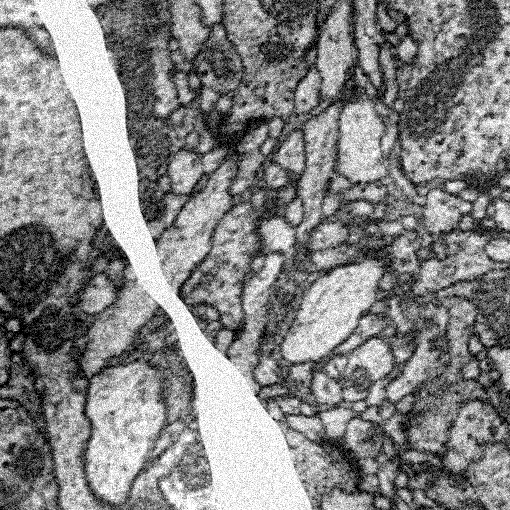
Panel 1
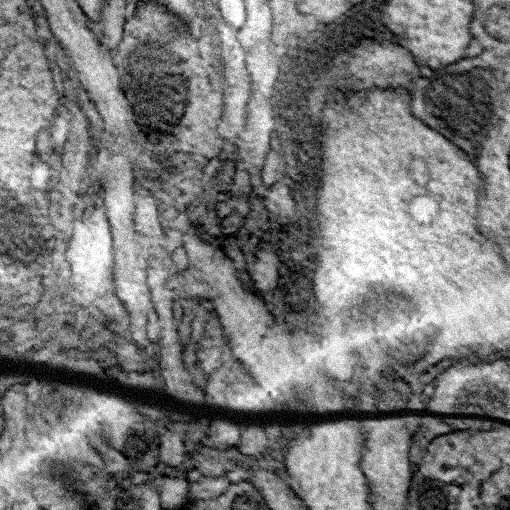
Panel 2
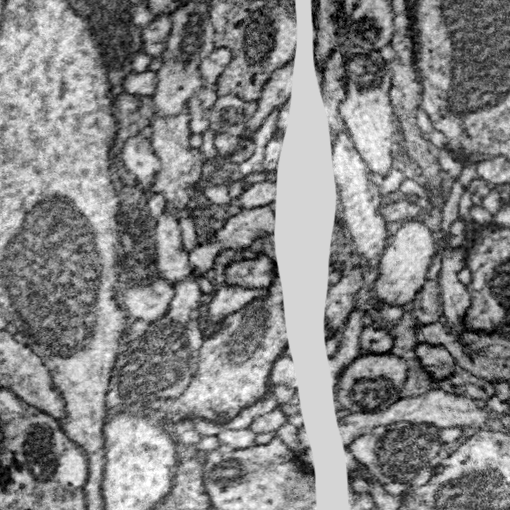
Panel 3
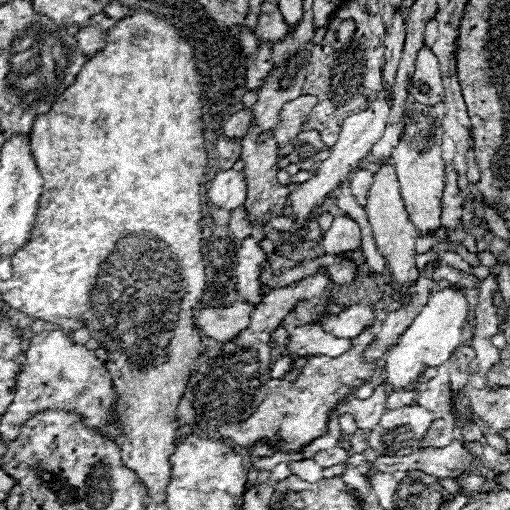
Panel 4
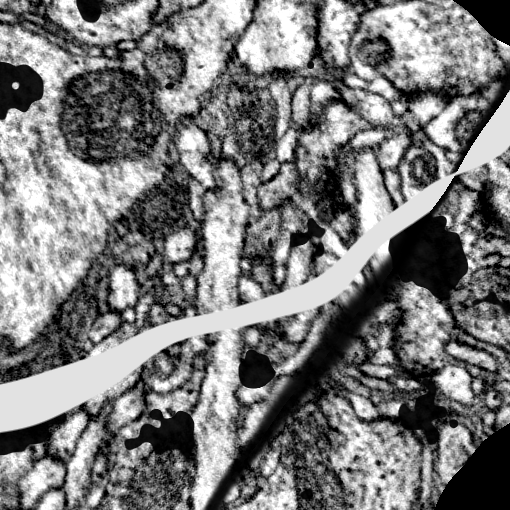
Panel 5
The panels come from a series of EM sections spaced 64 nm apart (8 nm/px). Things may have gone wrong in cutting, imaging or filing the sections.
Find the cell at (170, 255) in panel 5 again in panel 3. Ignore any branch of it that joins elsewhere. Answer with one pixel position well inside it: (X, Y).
(171, 259)

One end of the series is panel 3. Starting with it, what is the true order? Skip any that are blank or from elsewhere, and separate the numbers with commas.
3, 4, 5, 2, 1

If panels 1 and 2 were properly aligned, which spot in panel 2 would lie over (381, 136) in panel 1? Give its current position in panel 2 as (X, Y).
(69, 261)

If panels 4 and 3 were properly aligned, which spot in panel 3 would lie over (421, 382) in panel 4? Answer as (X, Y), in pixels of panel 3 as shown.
(389, 328)

